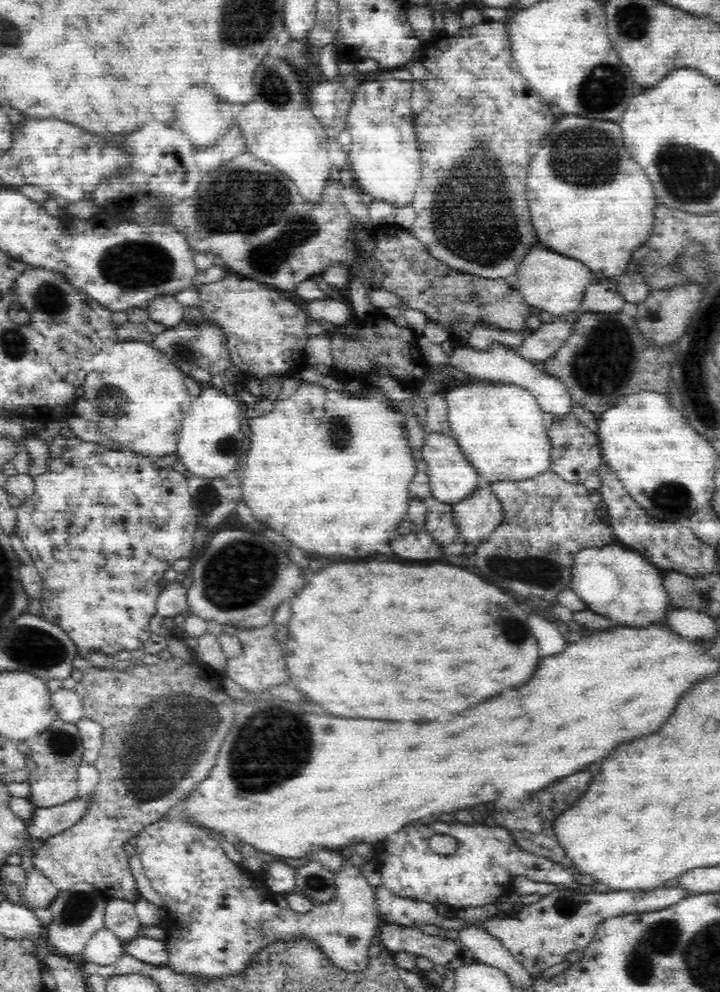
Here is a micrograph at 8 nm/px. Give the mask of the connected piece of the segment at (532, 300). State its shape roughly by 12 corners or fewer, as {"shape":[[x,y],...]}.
{"shape":[[542,242],[522,257],[516,288],[554,315],[578,310],[594,278]]}

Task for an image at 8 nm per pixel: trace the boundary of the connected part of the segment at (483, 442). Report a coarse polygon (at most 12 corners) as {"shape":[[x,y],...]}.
{"shape":[[518,385],[442,392],[481,484],[548,467],[542,411]]}

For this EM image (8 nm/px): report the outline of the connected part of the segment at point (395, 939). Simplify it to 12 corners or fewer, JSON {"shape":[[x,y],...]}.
{"shape":[[378,914],[375,941],[395,953],[426,956],[438,970],[480,963],[460,941]]}

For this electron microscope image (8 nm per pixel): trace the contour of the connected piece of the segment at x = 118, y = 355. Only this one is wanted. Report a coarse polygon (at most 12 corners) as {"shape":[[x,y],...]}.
{"shape":[[151,344],[98,352],[74,401],[137,454],[176,448],[192,396]]}

